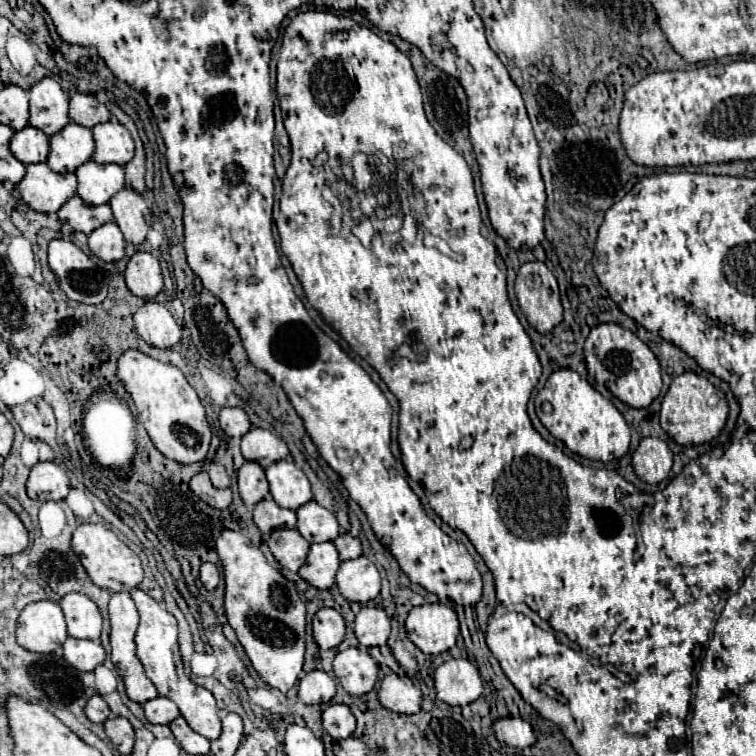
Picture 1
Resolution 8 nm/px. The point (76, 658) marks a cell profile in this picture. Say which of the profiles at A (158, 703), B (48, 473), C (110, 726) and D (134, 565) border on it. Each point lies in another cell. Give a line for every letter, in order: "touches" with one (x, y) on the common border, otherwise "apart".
A: apart
B: apart
C: apart
D: apart

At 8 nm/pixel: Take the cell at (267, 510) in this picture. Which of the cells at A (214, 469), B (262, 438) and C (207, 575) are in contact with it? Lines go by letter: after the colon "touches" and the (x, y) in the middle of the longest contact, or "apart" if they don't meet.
A: apart
B: apart
C: apart

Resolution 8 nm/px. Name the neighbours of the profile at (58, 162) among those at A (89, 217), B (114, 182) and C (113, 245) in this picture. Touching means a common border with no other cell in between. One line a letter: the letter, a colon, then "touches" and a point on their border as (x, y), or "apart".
A: apart
B: touches (82, 164)
C: apart

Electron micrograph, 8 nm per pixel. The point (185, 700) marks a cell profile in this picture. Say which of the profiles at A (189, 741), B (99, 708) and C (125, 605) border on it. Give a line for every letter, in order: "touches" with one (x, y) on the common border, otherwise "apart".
A: touches (194, 730)
B: apart
C: touches (135, 646)

